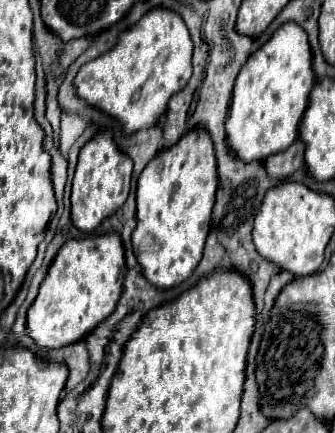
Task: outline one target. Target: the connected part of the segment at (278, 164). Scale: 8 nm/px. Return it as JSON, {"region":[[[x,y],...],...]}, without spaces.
{"region":[[[296,139],[288,151],[274,153],[264,161],[264,167],[268,167],[268,175],[272,175],[278,181],[288,179],[294,171],[298,171],[304,165],[304,141]]]}

